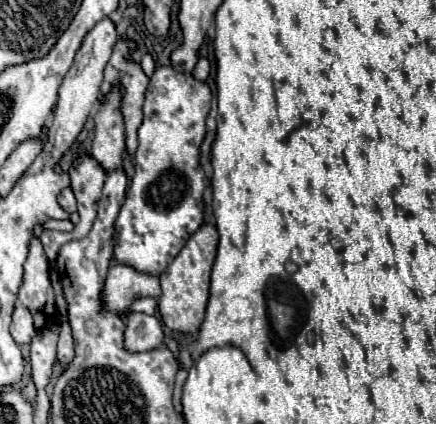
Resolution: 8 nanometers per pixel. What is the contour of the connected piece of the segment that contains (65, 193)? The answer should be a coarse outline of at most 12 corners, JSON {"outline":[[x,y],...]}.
{"outline":[[62,190],[58,202],[69,214],[77,211],[72,190]]}

